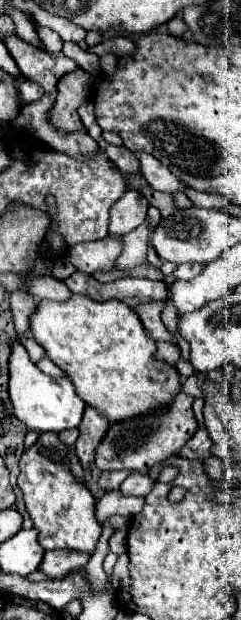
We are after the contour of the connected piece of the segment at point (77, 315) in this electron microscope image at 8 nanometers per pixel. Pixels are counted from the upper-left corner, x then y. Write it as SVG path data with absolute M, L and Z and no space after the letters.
M72 294L66 302L40 300L30 316L30 336L70 376L76 394L100 408L110 422L162 408L182 390L176 368L150 358L156 350L154 340L146 336L136 312L118 300L94 302L82 294Z

